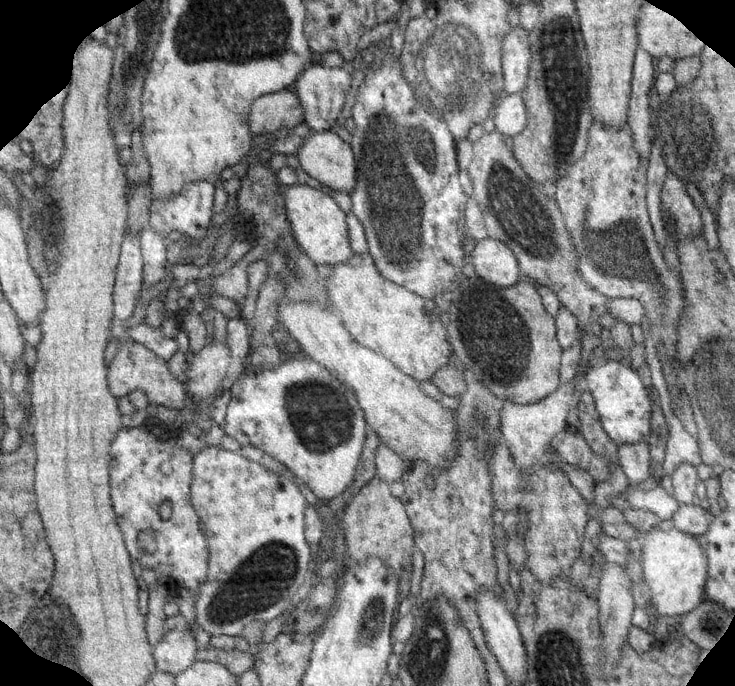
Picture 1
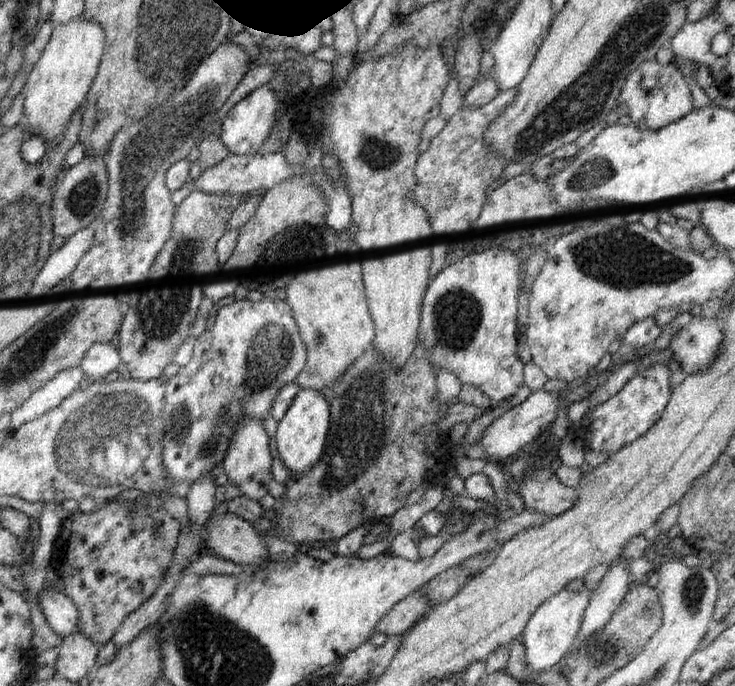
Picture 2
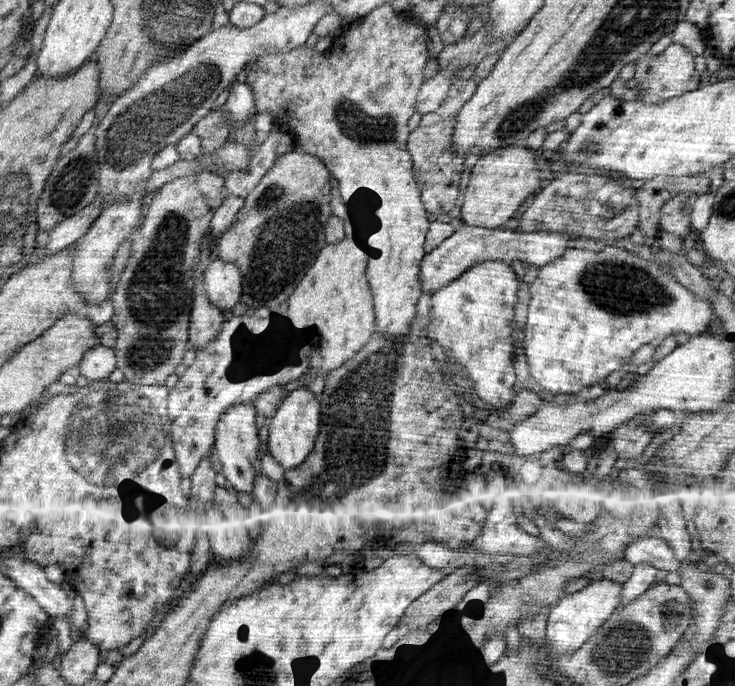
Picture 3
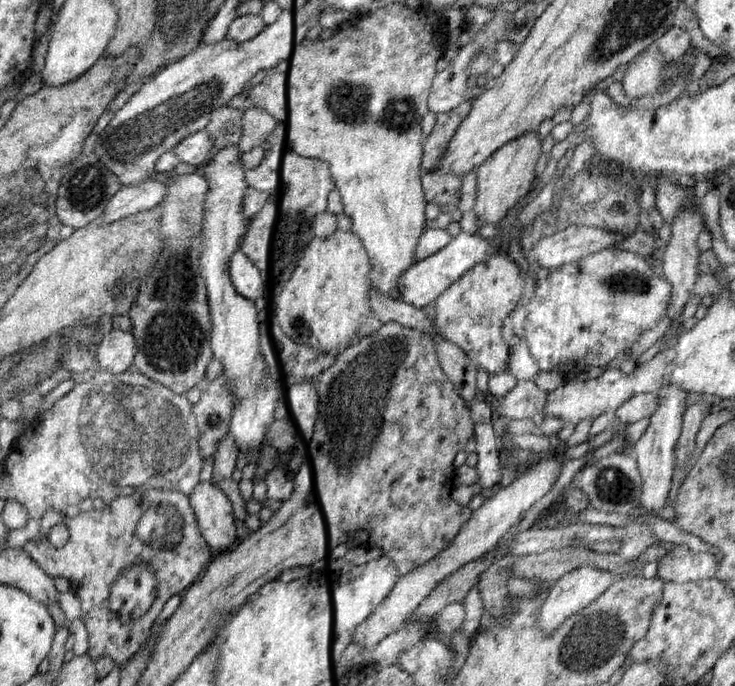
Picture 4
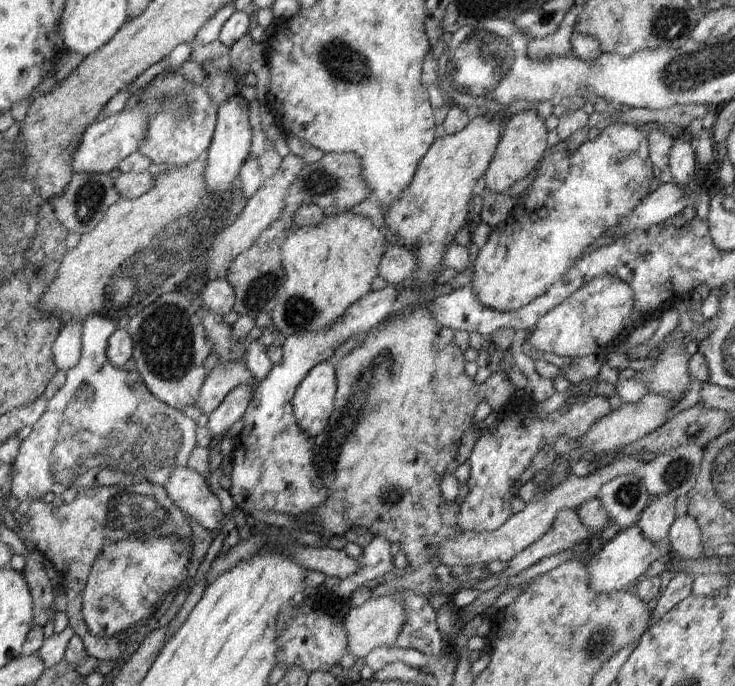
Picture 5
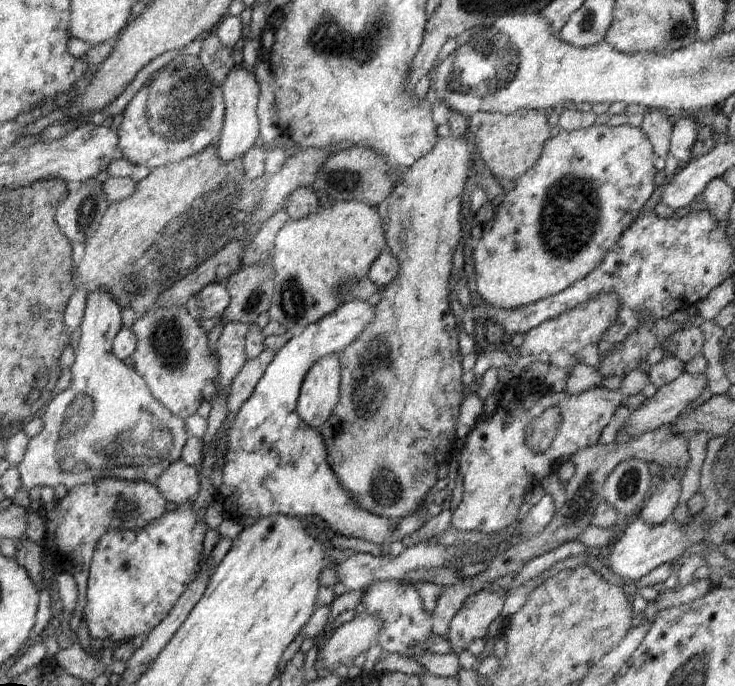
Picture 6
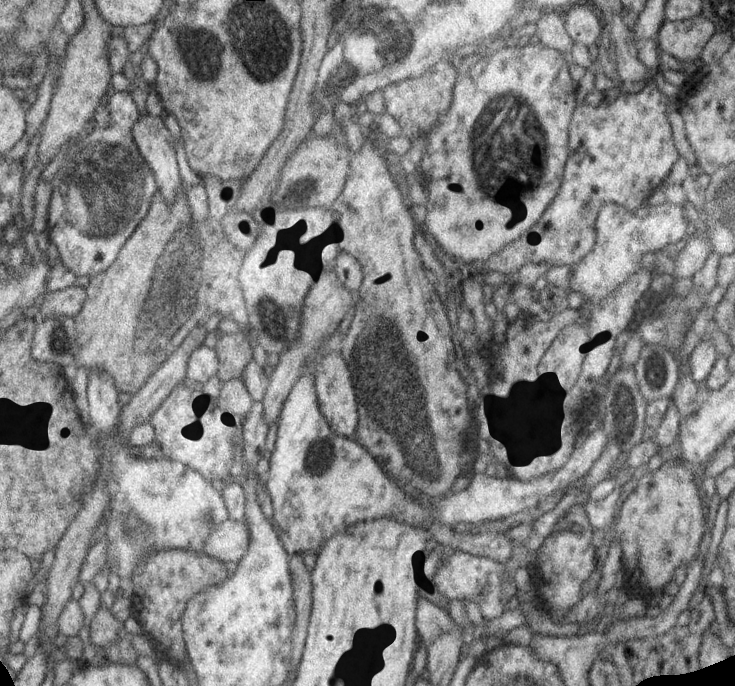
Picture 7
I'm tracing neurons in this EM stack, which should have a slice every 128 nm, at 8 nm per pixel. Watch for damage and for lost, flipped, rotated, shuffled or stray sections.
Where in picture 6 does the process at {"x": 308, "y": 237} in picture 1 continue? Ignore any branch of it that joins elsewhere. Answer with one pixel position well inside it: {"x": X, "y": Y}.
{"x": 321, "y": 389}

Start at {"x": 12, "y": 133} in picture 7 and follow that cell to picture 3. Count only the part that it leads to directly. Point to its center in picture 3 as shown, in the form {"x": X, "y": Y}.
{"x": 81, "y": 20}

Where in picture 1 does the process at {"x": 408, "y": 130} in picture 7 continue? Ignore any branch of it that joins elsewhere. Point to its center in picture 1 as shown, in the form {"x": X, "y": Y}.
{"x": 374, "y": 522}

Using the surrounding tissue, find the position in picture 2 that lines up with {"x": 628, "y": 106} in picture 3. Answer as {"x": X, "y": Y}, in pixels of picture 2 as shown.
{"x": 631, "y": 127}

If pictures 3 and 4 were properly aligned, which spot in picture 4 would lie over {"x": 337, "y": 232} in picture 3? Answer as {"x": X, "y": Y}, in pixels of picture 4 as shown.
{"x": 332, "y": 233}

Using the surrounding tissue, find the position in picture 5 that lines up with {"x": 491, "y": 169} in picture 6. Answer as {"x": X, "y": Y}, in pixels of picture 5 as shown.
{"x": 491, "y": 169}

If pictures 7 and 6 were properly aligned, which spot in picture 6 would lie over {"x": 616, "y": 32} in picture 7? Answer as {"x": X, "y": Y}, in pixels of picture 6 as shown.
{"x": 713, "y": 145}

